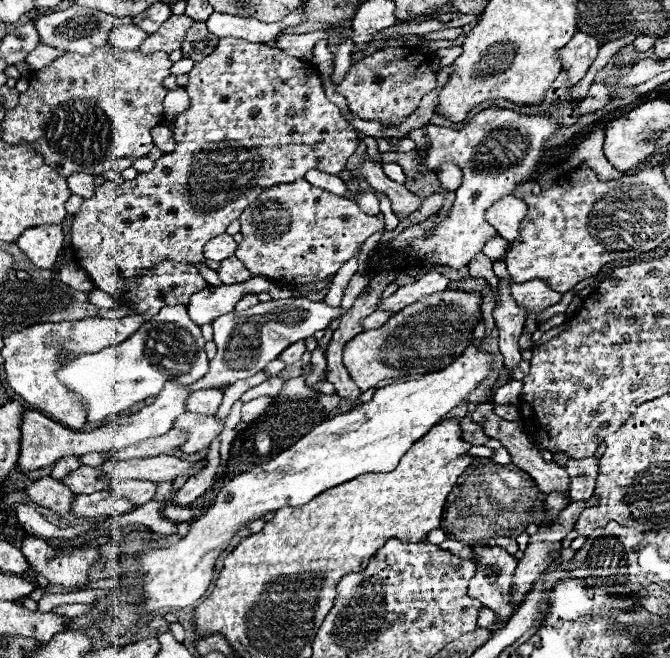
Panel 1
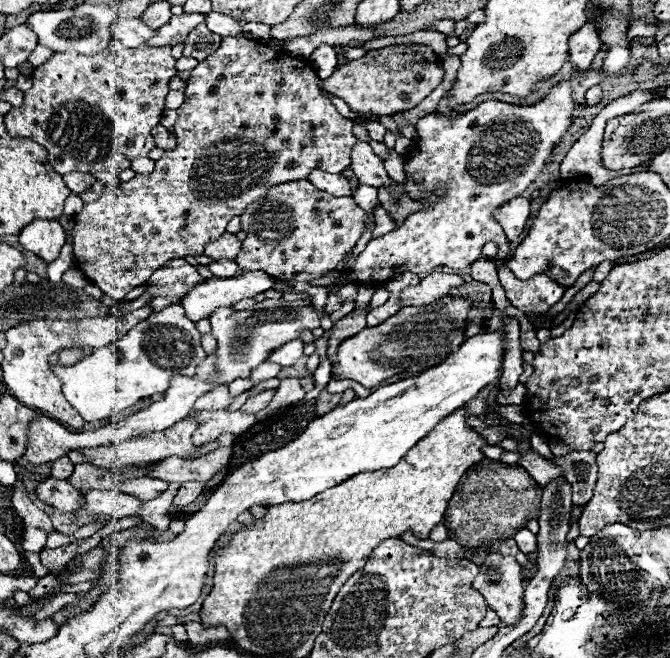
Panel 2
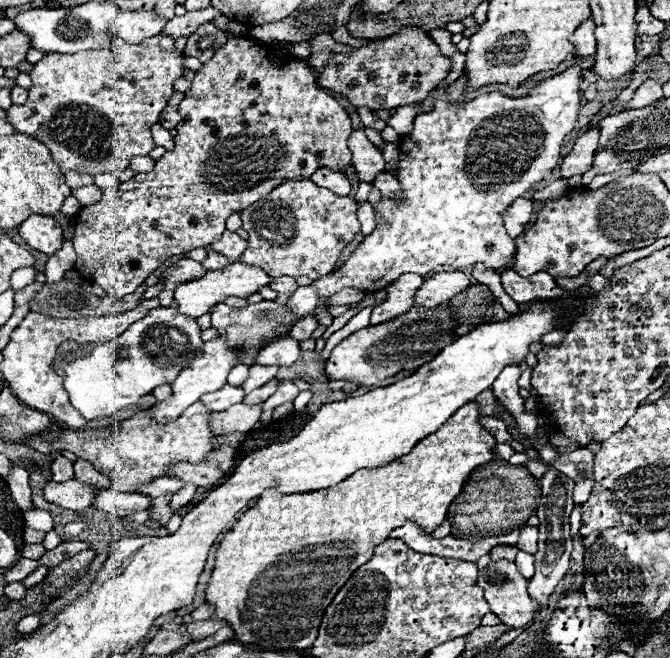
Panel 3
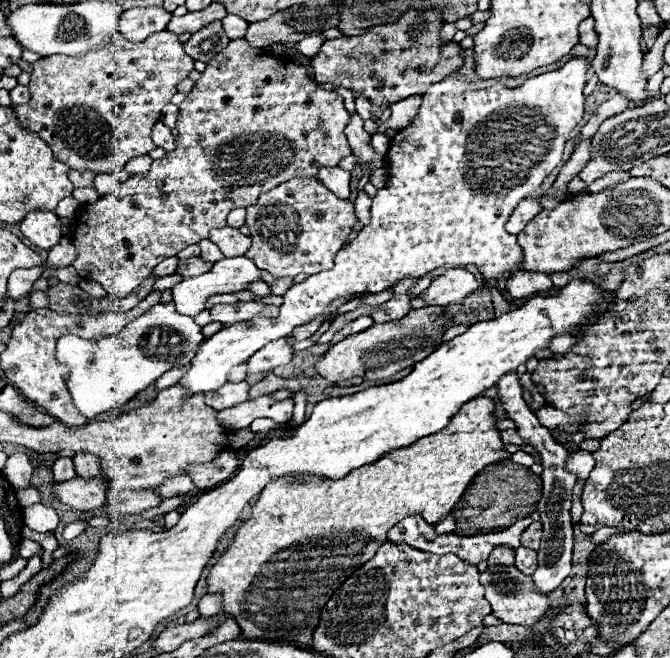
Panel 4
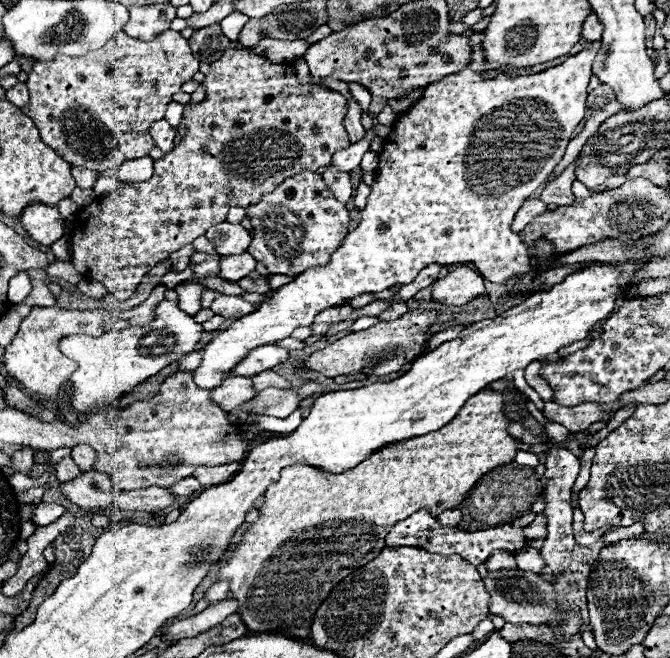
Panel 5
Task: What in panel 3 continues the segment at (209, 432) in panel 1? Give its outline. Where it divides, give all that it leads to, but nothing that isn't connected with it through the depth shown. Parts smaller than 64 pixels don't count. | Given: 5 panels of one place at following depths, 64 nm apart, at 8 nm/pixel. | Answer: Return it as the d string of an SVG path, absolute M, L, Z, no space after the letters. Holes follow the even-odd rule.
M234 404L224 412L210 412L210 432L224 436L232 432L248 432L260 418L262 406Z

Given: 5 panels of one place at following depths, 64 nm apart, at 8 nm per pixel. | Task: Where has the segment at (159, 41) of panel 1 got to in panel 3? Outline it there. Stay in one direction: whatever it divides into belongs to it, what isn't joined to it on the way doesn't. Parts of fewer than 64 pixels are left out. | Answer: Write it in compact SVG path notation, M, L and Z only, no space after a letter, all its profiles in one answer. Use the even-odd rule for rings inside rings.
M206 8L206 10L196 10L196 12L186 12L184 16L174 16L172 20L168 20L168 24L164 26L164 30L160 34L164 36L172 36L176 38L186 38L190 36L200 24L210 22L216 14L220 14L216 8Z

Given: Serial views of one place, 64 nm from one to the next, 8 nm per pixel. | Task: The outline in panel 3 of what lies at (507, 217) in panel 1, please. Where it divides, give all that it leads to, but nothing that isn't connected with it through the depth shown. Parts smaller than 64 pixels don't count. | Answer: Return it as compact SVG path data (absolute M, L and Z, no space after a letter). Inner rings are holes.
M520 198L514 204L510 204L508 212L504 212L504 226L508 236L518 238L524 232L530 216L532 216L532 200Z

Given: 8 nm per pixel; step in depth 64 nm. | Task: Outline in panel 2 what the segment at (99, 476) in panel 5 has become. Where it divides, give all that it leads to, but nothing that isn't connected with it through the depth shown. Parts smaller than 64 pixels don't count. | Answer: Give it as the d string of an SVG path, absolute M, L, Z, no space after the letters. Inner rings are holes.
M52 478L42 480L36 486L34 494L44 504L48 504L60 512L76 512L80 508L80 500L82 500L82 494L72 484L68 484L66 480L52 480Z

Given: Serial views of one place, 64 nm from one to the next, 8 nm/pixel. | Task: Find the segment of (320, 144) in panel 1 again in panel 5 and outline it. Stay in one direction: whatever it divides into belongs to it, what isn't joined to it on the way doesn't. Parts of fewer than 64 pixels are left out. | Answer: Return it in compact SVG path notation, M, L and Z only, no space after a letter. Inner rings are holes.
M232 42L226 48L226 52L216 62L210 64L210 72L206 74L202 84L204 84L204 90L206 90L206 98L200 104L194 104L194 106L186 104L184 114L182 114L182 118L186 122L186 134L184 134L184 138L178 140L178 146L172 152L168 152L160 160L154 160L154 176L150 180L146 180L146 182L124 182L120 190L108 194L102 200L94 200L78 216L78 228L74 230L74 254L76 254L76 260L72 256L72 264L76 264L76 270L84 278L94 278L94 280L102 282L104 288L110 294L114 294L118 300L128 300L134 294L134 290L140 284L140 280L150 272L150 268L154 268L156 264L166 260L172 252L184 248L186 244L192 244L198 236L204 236L206 230L212 224L220 224L220 220L226 220L226 214L228 214L228 210L232 206L246 208L250 204L256 204L262 194L272 192L272 188L280 186L286 178L296 176L300 172L318 172L320 168L324 168L324 166L328 166L332 162L332 156L338 150L342 150L342 148L346 148L350 144L348 134L344 130L344 118L346 118L348 106L346 106L346 98L342 94L332 92L332 90L322 88L322 86L316 86L316 84L308 84L298 80L296 70L291 64L270 62L268 58L262 58L262 56L250 52L248 48L240 46L240 42Z

